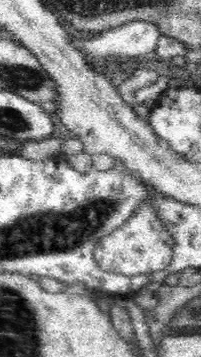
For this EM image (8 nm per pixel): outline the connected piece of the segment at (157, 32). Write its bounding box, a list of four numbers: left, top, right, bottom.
[69,21,162,62]

